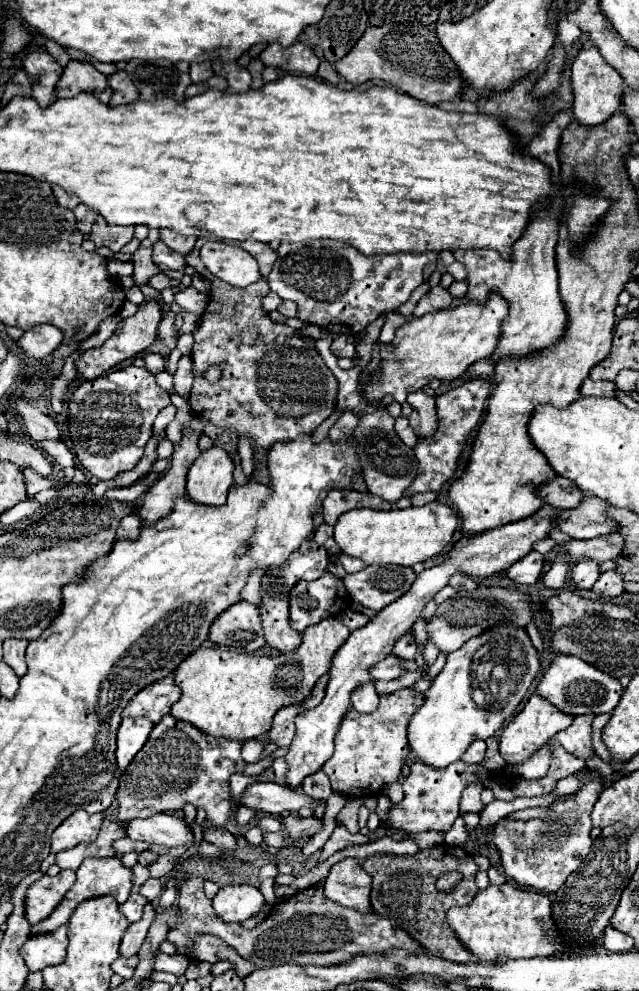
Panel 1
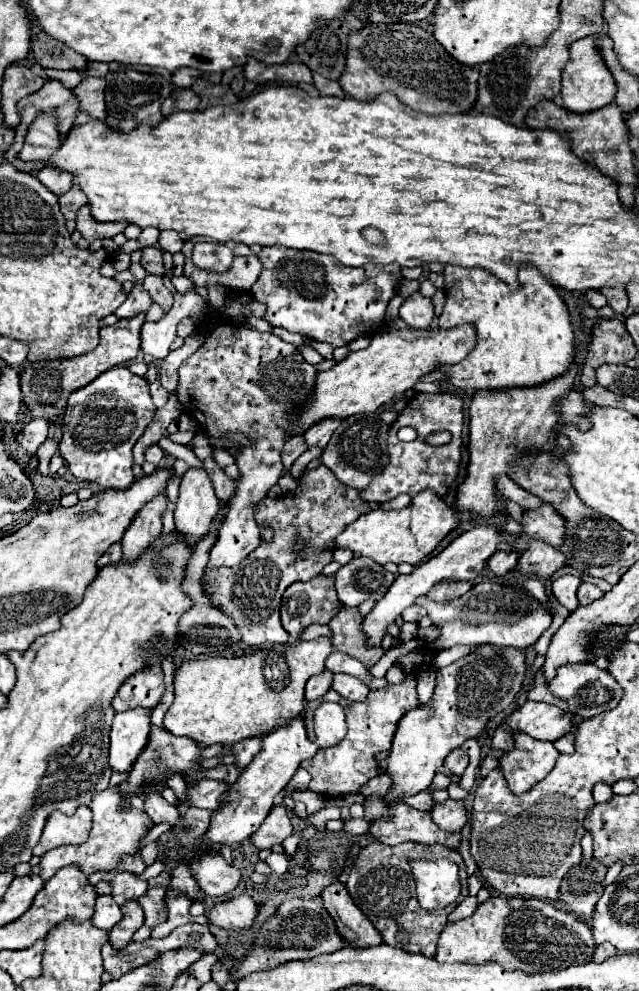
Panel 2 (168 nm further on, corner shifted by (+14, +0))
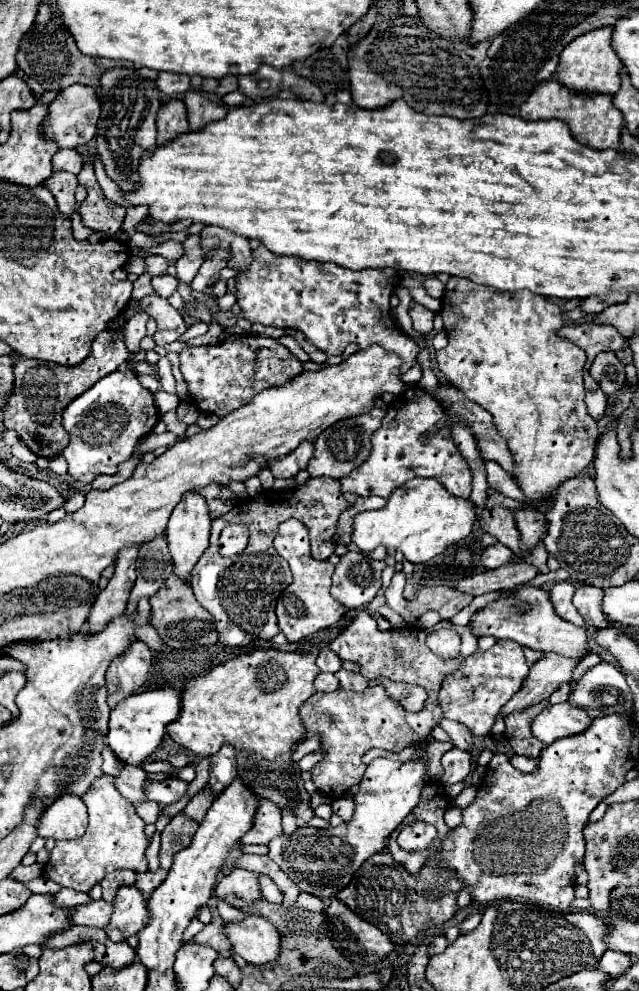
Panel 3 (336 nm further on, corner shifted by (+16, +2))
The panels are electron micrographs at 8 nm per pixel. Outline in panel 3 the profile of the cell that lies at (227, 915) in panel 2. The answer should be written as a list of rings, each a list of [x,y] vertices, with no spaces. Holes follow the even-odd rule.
[[[248,914],[246,920],[242,920],[242,922],[226,924],[224,932],[228,934],[228,938],[232,942],[232,950],[252,966],[262,966],[262,964],[274,962],[280,956],[280,932],[266,918],[262,918],[258,914]]]

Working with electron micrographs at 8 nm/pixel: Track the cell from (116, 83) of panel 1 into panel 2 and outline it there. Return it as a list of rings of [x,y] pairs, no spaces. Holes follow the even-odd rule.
[[[86,76],[74,88],[74,92],[78,92],[78,100],[82,104],[82,112],[78,114],[78,120],[74,122],[74,126],[86,124],[90,120],[102,120],[102,118],[106,118],[104,88],[106,88],[106,80],[104,78],[90,78],[90,76]]]

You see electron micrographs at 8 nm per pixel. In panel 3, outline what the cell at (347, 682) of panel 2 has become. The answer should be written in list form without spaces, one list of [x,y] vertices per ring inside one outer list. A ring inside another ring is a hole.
[[[338,670],[336,678],[340,680],[340,688],[342,690],[354,690],[354,692],[362,692],[368,686],[368,680],[360,674],[360,672],[348,672],[348,670]]]

